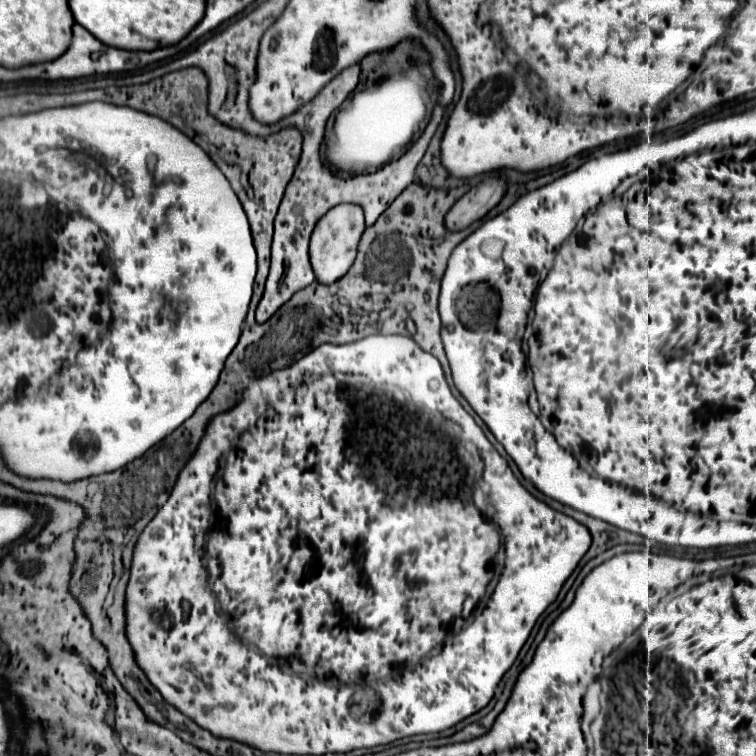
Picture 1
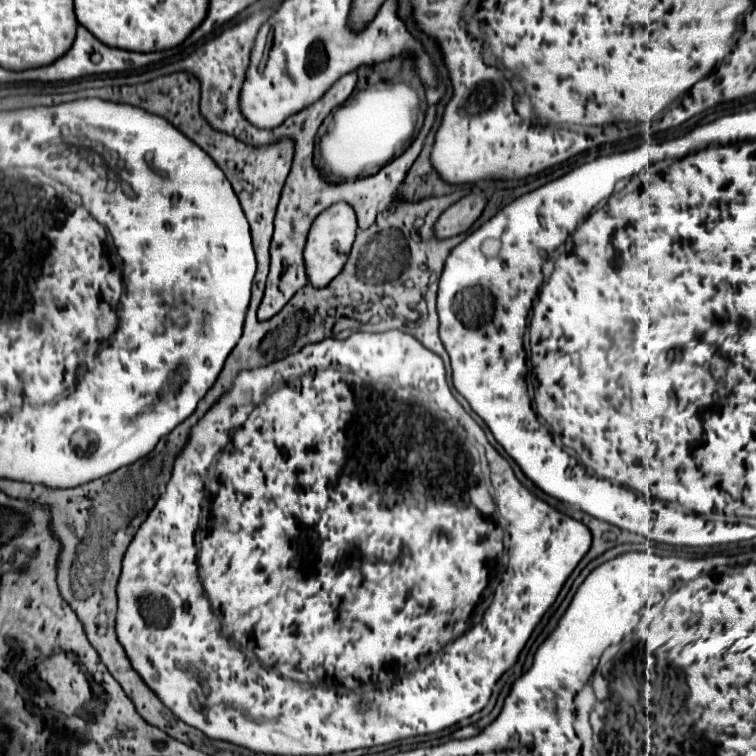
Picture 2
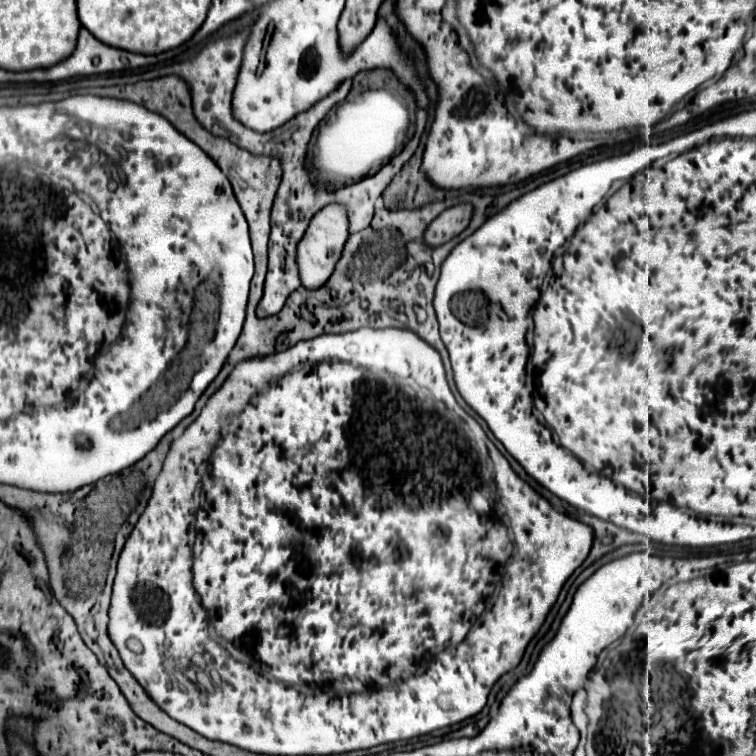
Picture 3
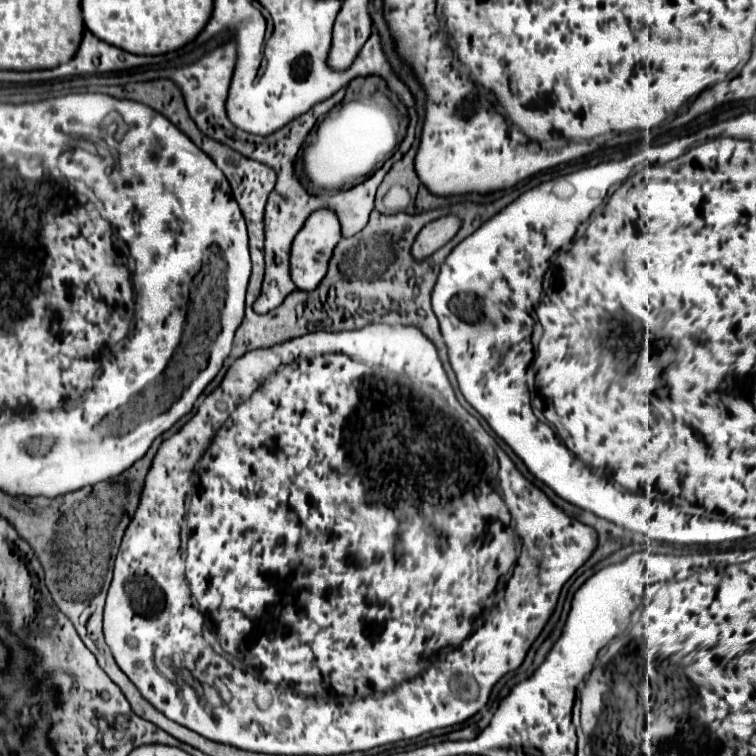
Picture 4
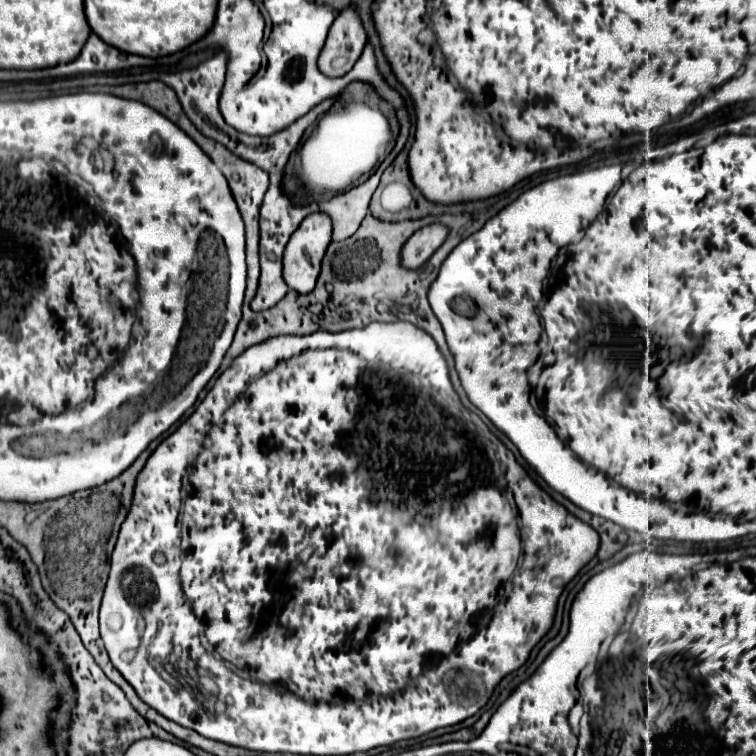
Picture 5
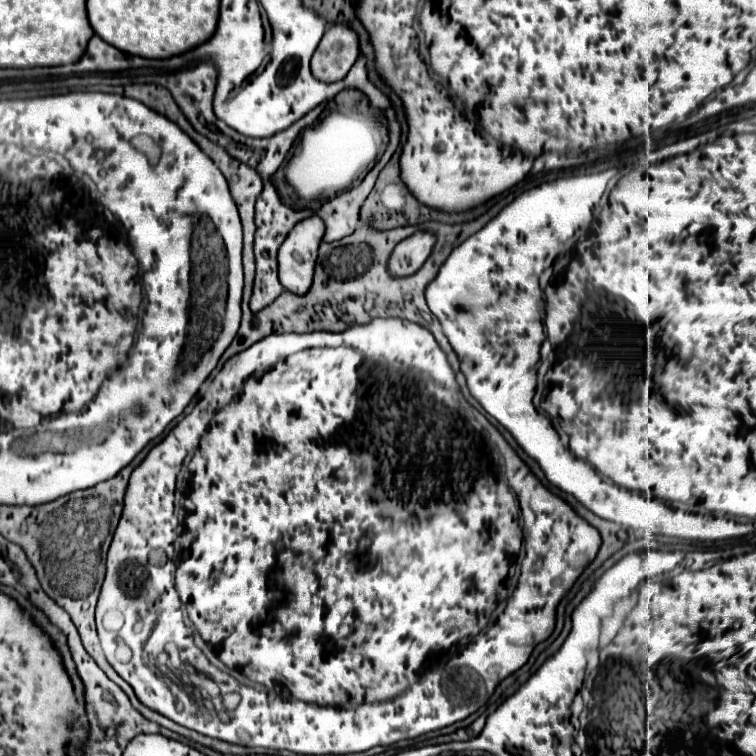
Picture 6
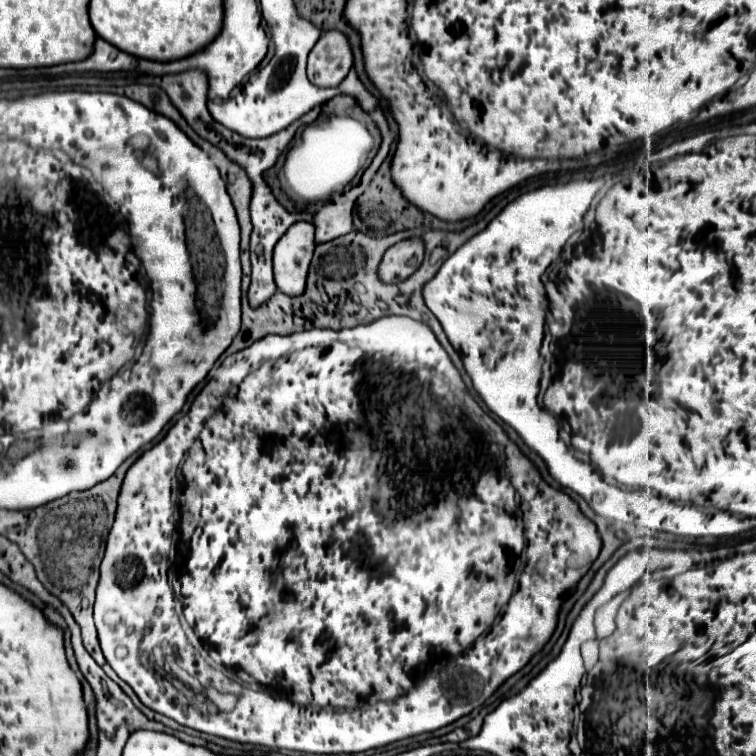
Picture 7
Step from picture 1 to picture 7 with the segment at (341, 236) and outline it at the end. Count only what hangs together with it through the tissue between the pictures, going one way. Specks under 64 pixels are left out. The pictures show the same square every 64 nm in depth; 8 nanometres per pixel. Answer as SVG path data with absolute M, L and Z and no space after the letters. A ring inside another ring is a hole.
M310 222L292 224L292 228L288 228L288 232L278 240L272 268L280 292L288 296L300 296L304 292L314 246L314 226Z

